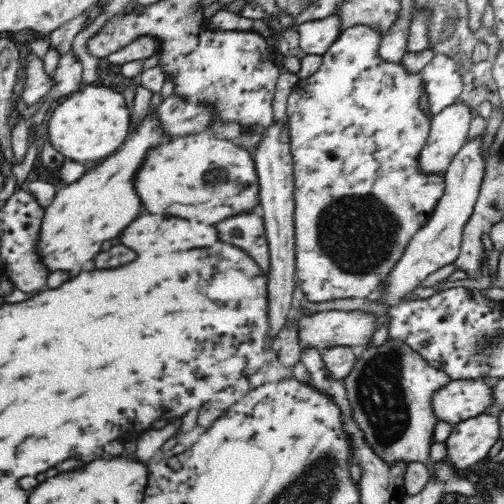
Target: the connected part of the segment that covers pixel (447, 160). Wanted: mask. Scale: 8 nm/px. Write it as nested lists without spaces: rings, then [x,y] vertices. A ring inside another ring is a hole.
[[[456,101],[431,118],[429,136],[417,159],[421,174],[445,176],[454,156],[466,142],[470,111]]]

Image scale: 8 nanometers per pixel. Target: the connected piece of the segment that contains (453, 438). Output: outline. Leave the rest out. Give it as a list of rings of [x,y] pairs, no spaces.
[[[486,413],[459,422],[444,442],[444,461],[458,471],[482,460],[499,440],[498,428],[498,417]]]

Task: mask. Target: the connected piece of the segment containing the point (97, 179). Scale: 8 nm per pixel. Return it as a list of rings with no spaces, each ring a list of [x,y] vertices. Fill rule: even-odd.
[[[152,108],[149,111],[118,152],[103,160],[98,168],[88,170],[82,180],[57,190],[54,201],[45,208],[34,251],[48,274],[60,270],[76,276],[78,268],[100,252],[104,240],[116,238],[134,218],[140,216],[140,198],[132,188],[134,174],[140,168],[148,149],[156,146],[160,138],[170,137],[162,134],[156,114],[152,112],[156,110]]]

